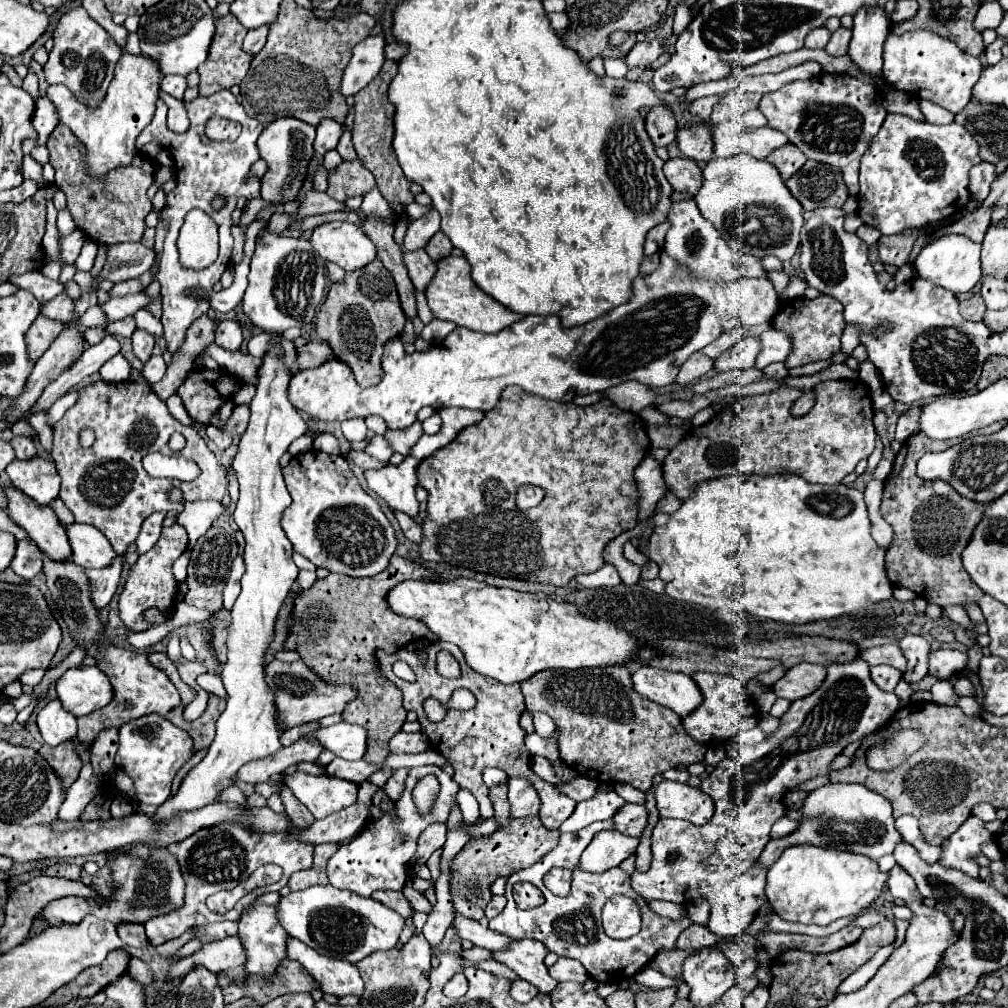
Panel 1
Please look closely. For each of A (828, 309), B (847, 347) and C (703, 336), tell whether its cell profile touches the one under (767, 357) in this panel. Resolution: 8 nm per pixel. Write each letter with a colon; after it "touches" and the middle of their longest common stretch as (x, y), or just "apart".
A: touches (785, 334)
B: apart
C: apart

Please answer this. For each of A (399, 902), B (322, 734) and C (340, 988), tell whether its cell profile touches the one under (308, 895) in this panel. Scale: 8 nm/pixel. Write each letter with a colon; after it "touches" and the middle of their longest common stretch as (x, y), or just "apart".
A: touches (389, 907)
B: apart
C: touches (320, 952)

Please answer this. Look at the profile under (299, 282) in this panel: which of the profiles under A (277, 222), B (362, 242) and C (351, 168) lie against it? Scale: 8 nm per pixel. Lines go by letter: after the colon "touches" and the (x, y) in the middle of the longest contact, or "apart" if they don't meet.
A: touches (272, 231)
B: touches (316, 250)
C: apart

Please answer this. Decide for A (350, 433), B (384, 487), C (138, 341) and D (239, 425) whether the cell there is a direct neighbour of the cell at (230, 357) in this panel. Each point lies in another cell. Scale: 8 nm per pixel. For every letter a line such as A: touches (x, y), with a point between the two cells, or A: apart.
A: apart
B: apart
C: apart
D: apart

